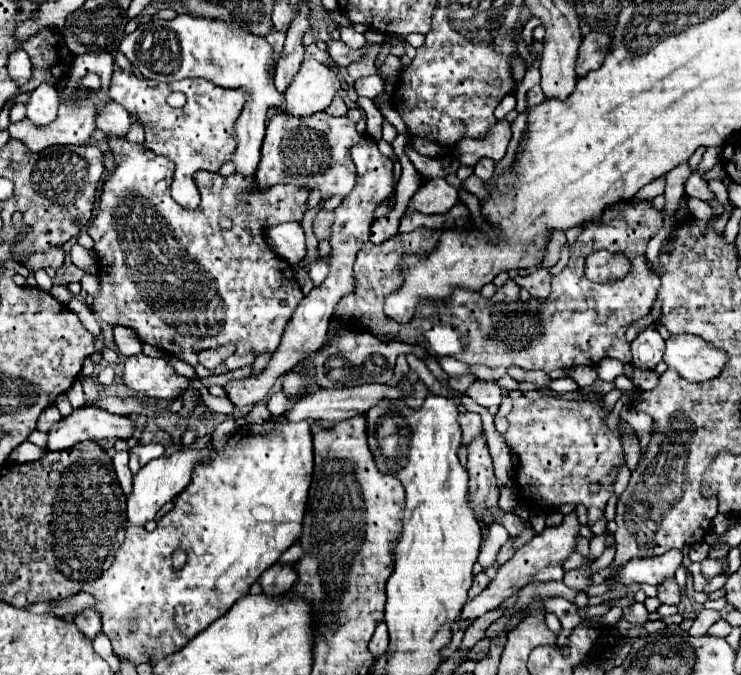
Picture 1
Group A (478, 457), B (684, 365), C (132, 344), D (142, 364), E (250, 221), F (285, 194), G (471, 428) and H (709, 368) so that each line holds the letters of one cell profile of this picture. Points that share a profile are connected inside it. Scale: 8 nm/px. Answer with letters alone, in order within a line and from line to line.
A
B H
C
D
E F
G

